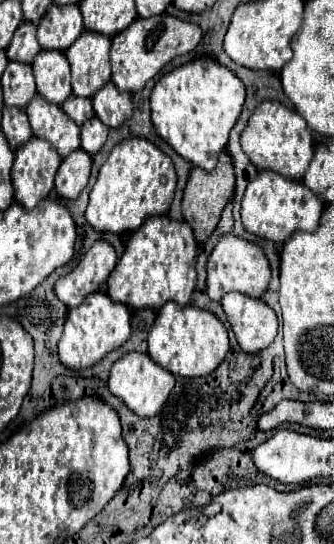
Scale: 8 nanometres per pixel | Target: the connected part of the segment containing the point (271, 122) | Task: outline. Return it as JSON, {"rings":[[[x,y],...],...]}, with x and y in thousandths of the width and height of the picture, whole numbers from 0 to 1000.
{"rings":[[[787,186],[757,204],[734,241],[722,244],[722,270],[769,311],[805,311],[859,329],[901,329],[919,314],[925,292],[937,289],[937,252],[913,219],[829,186]]]}

